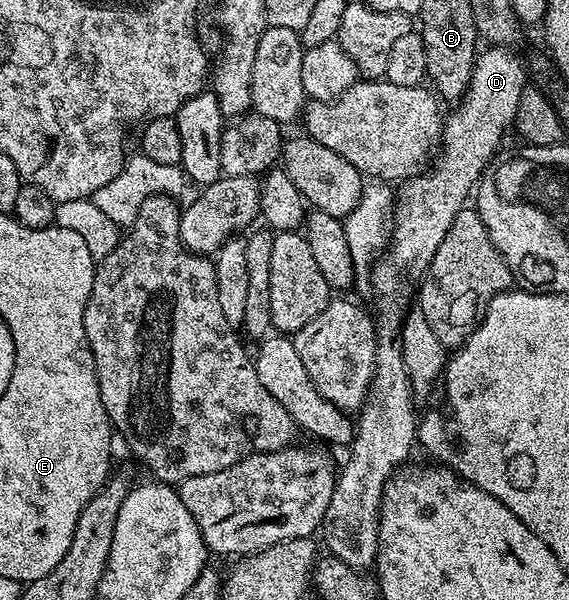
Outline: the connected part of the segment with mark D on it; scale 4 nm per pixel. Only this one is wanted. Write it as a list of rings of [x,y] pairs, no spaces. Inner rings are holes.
[[[495,45],[487,49],[489,51],[481,50],[476,56],[464,98],[443,120],[442,138],[434,162],[423,173],[399,184],[390,242],[370,271],[377,295],[374,315],[376,372],[372,374],[367,399],[358,412],[358,426],[347,452],[348,464],[339,468],[334,497],[330,497],[322,524],[322,536],[332,550],[329,552],[357,569],[371,568],[376,562],[384,490],[398,468],[409,462],[408,454],[418,443],[418,402],[412,394],[411,378],[406,373],[400,344],[402,324],[410,307],[408,302],[414,299],[414,284],[428,272],[434,253],[438,253],[438,245],[442,245],[442,237],[446,237],[446,229],[450,229],[454,217],[465,210],[467,203],[464,202],[467,199],[469,202],[481,175],[489,170],[492,154],[499,149],[504,130],[515,124],[518,97],[522,97],[530,83],[525,60],[512,52],[515,50]]]

